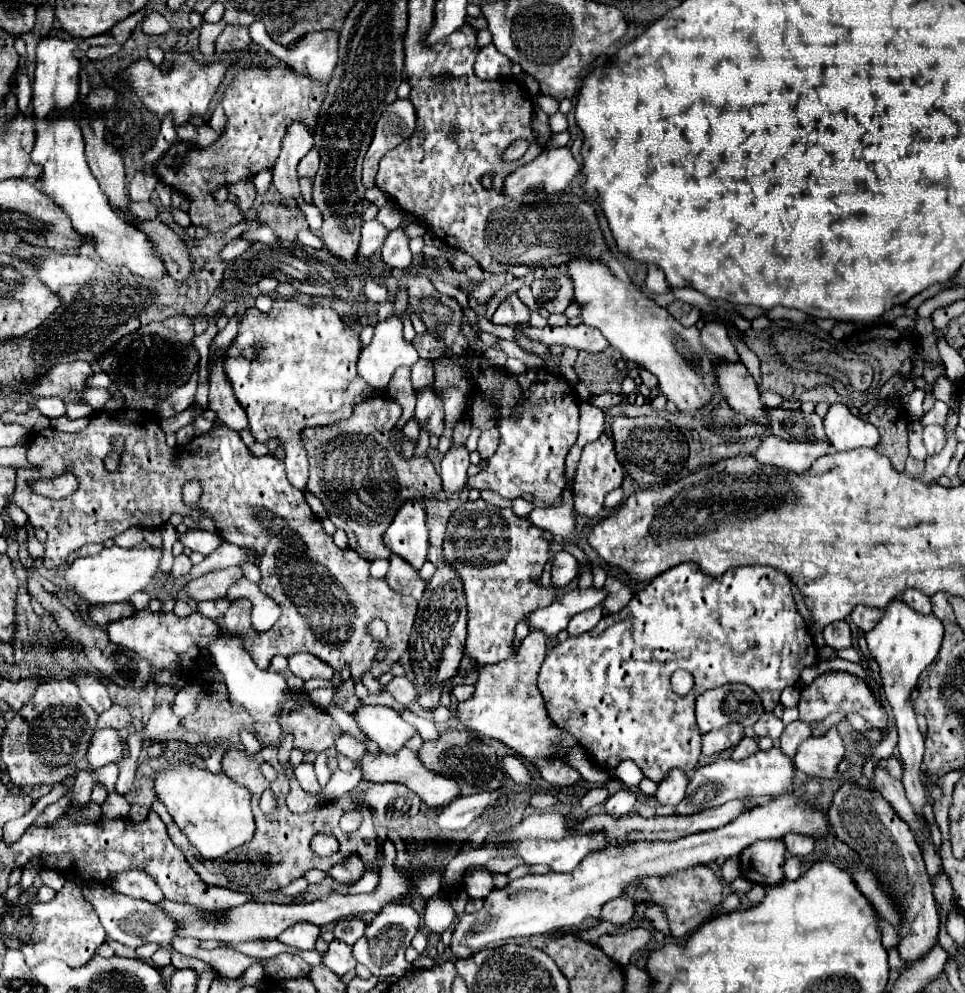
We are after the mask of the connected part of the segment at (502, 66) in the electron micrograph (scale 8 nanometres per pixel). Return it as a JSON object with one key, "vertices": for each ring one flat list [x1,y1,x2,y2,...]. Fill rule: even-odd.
{"vertices":[[494,44,480,48,474,64,474,72,480,80,498,80,510,76,510,60,496,50]]}

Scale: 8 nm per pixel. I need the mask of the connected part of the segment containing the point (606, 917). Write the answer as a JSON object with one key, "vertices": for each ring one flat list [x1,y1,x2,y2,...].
{"vertices":[[626,896,610,900,608,904,604,904,600,920,602,922,610,922,614,926,624,926,624,924,628,924,632,920,634,906,636,906,636,902,630,900,630,898,626,898]]}

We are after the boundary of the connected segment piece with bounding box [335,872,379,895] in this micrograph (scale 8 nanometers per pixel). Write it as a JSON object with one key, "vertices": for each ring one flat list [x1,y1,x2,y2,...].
{"vertices":[[365,872,361,879,353,885,342,885,335,893,342,895,372,893,378,886,379,876,373,872]]}

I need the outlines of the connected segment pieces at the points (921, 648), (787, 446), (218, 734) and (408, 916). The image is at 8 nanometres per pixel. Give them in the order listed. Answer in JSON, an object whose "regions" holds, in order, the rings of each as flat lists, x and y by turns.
{"regions":[[[898,598,888,604,888,608,884,610,884,616,876,624,876,628,866,632,868,650,874,656,874,660,878,662,882,690,884,690,884,696,894,712,894,720,898,726,898,754,900,754,900,760,904,764,902,782,906,788,906,796,908,796,908,800,914,806,918,816,922,816,922,806,926,802,926,792,924,792,924,786,920,782,924,736,918,730,916,712,910,704,910,694,918,684,918,676,934,660,934,656,942,644,942,636,944,636,944,628,940,624,940,620,936,620,934,614,920,616,918,612,912,612,912,608,902,604,902,600,898,600]],[[774,434,764,436,754,458,760,464,770,464,786,472,802,474,810,468,812,460,830,452,826,442,786,442]],[[212,696,198,700,196,712,182,718,180,728,190,742,238,742,242,730,254,734,252,716,248,716,244,708,232,704,230,700,218,702]],[[388,904,382,908,382,912,376,914,376,918,366,926,366,932,358,942,354,944,354,958,368,966,372,976,404,976,412,970,412,966,404,960,404,952,410,946,410,940,416,936,420,928,420,916,418,912,412,912,408,906,396,906]]]}

